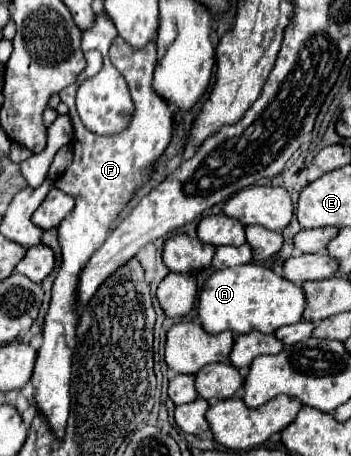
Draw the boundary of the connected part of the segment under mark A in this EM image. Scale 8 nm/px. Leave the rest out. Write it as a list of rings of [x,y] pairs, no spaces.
[[[246,263],[232,269],[214,271],[198,297],[198,319],[206,333],[232,331],[234,335],[248,333],[252,329],[260,333],[274,333],[276,329],[298,323],[302,319],[306,299],[302,287],[274,275],[270,269],[254,263]]]

